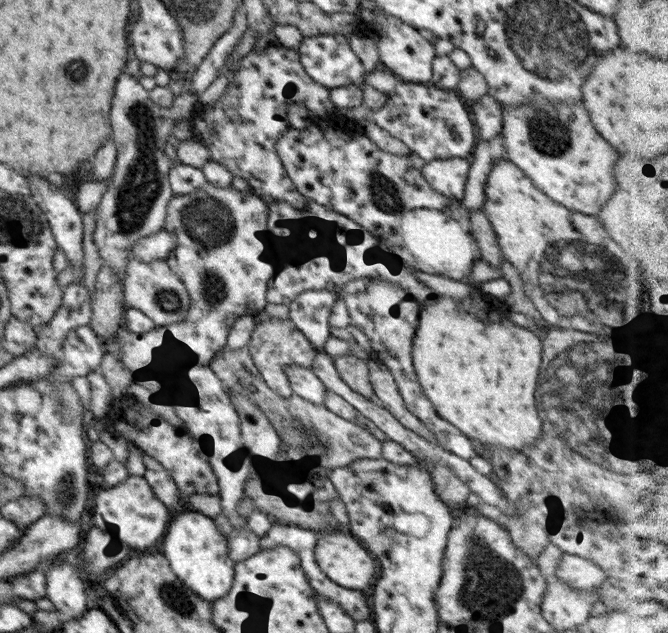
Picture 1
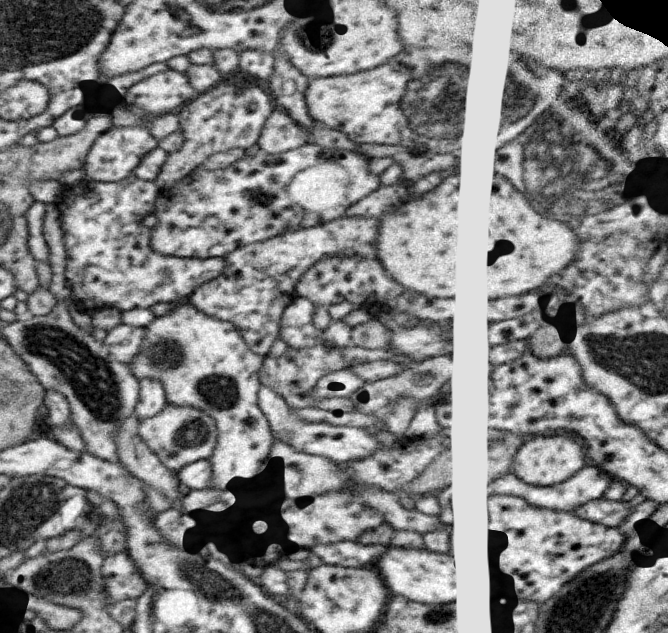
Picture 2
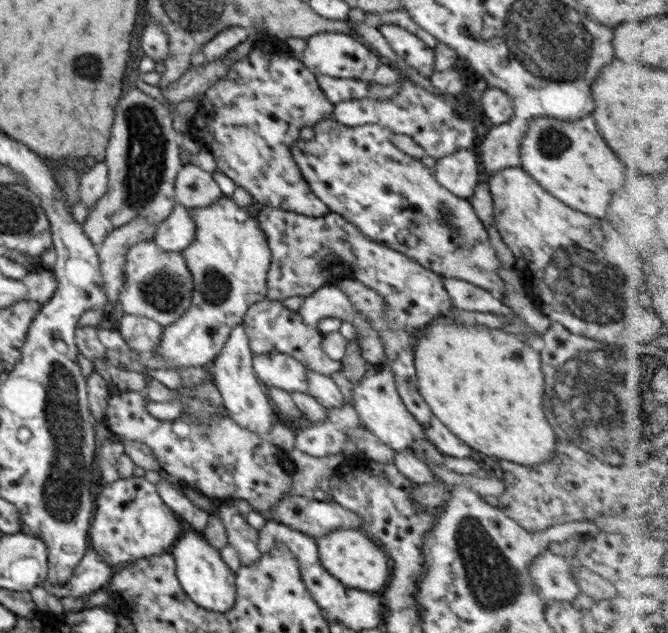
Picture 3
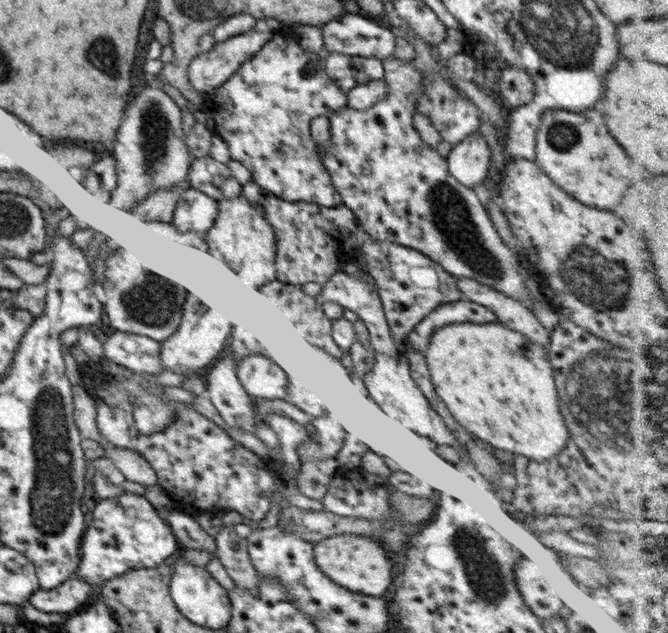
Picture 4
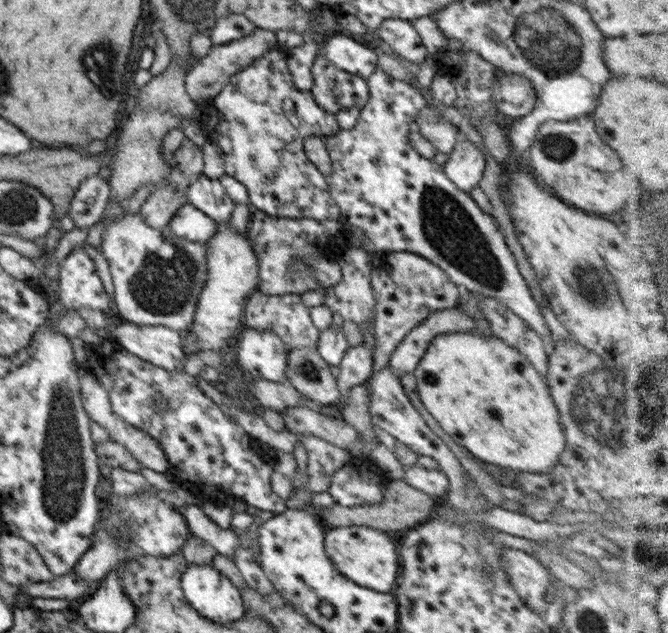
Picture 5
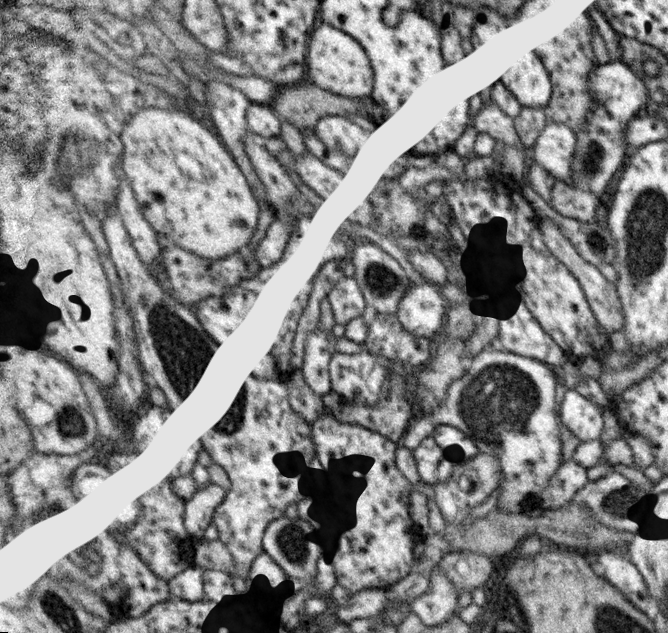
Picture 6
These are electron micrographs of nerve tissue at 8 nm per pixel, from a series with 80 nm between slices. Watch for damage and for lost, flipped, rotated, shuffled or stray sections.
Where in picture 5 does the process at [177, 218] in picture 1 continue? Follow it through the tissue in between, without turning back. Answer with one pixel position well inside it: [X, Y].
[232, 264]

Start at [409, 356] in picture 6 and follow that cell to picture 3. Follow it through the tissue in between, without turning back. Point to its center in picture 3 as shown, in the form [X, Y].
[271, 328]

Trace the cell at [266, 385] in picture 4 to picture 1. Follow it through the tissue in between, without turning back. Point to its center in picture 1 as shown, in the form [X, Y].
[303, 382]

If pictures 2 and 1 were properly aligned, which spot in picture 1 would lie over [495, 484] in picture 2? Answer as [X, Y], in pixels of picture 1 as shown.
[296, 534]

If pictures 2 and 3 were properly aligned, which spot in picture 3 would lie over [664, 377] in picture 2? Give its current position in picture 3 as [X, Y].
[489, 602]

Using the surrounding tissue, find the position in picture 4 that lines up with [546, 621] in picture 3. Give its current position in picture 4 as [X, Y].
[542, 627]

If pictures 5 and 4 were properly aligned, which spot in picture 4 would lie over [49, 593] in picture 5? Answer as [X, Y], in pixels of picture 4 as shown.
[39, 605]

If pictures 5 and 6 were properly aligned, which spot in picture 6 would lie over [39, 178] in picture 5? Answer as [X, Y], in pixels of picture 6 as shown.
[597, 520]

